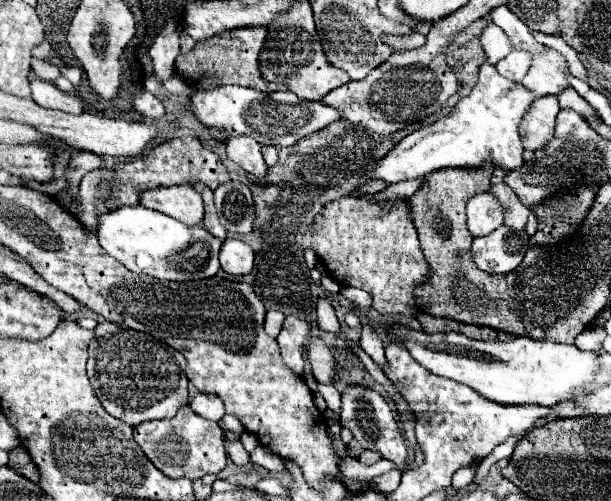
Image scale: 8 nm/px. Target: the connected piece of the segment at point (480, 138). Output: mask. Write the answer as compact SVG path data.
M484 63L480 67L478 83L470 95L462 97L448 117L442 117L434 125L422 127L404 137L384 159L376 163L372 177L398 183L440 169L480 169L488 163L504 171L520 169L524 165L524 145L518 125L534 101L536 95L528 91L528 87L502 77L494 65Z

